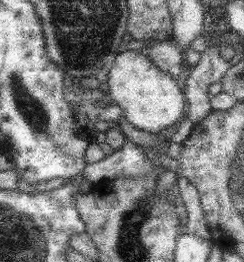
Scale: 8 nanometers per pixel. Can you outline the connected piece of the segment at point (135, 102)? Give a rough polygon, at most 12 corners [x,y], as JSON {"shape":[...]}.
{"shape":[[143,51],[119,52],[106,81],[112,105],[143,132],[188,108],[173,75]]}

